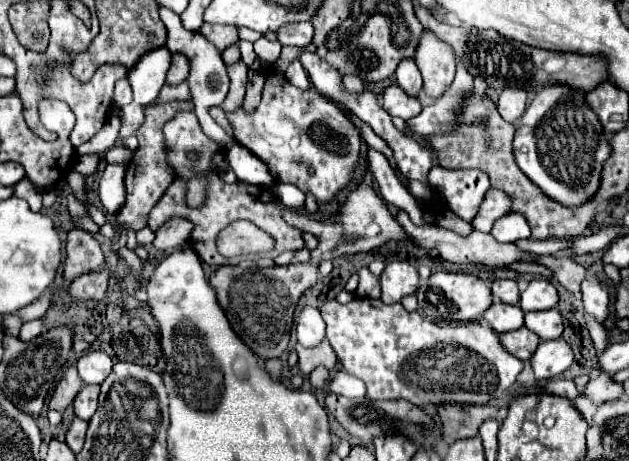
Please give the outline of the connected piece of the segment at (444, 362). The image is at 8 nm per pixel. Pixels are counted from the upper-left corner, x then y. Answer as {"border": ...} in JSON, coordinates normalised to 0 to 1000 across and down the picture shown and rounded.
{"border":[[[564,644],[548,662],[536,649],[526,649],[510,666],[510,683],[520,701],[520,735],[536,770],[539,792],[583,835],[583,857],[590,866],[647,866],[660,879],[771,879],[800,857],[831,805],[831,783],[800,757],[790,722],[781,709],[755,696],[695,705],[669,688],[663,675],[647,679],[638,657],[612,662],[606,649],[590,644]]]}

